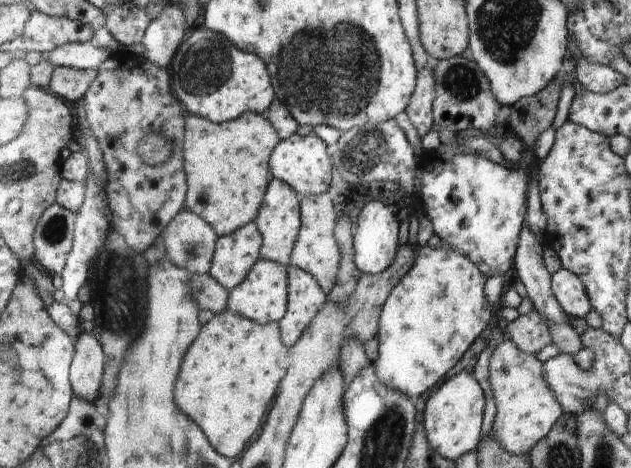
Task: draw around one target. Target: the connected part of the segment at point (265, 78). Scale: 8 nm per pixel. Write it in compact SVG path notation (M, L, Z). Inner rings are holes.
M199 21L188 27L187 37L169 66L172 89L190 114L214 123L229 123L244 112L266 115L273 100L271 78L263 60L256 53L245 52L223 36L210 31Z

